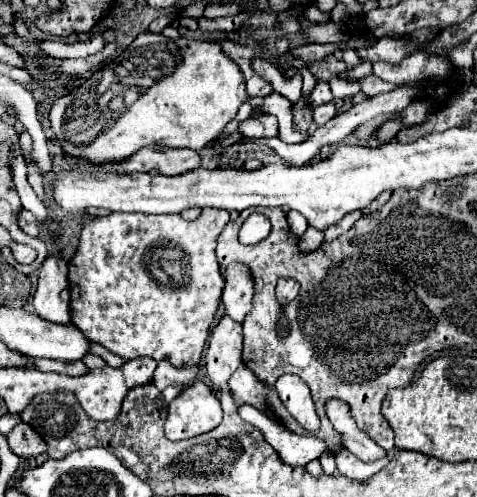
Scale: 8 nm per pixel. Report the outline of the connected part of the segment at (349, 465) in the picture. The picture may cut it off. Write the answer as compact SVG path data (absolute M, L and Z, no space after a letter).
M341 452L341 454L337 454L335 460L337 460L337 472L351 480L367 480L375 472L379 472L383 466L389 464L387 456L377 462L361 462L351 452Z

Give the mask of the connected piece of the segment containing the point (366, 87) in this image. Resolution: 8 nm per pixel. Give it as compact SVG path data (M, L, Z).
M367 76L367 78L363 78L361 80L361 90L363 90L363 94L365 96L377 96L379 92L389 92L389 90L393 90L395 86L393 84L387 84L387 82L383 82L381 78L377 78L377 76Z

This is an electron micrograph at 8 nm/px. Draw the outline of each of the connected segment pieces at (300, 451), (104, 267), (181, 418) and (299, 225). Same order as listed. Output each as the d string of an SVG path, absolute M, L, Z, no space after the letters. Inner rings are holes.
M249 404L239 406L239 416L259 428L265 440L269 440L273 450L277 450L281 460L285 460L285 464L289 466L305 466L313 458L319 458L323 452L327 452L323 440L311 434L297 436Z
M205 208L201 216L193 222L183 220L179 214L121 214L113 212L109 216L97 216L97 218L87 218L83 224L83 230L79 234L79 244L75 250L75 256L69 260L69 290L71 290L71 322L85 332L85 336L101 346L105 346L109 352L117 354L123 360L133 360L139 356L151 356L155 360L169 360L173 366L197 366L203 354L203 346L207 344L209 330L215 320L215 312L219 306L221 290L225 286L225 280L219 274L219 264L215 258L215 246L217 246L217 236L229 222L229 212L227 210L213 210Z
M193 382L171 400L165 420L165 436L169 440L185 440L205 434L221 424L221 404L213 390L203 382Z
M289 210L289 212L287 212L287 222L289 222L289 236L301 238L301 236L305 234L305 230L307 230L307 220L305 220L305 216L301 216L299 212Z

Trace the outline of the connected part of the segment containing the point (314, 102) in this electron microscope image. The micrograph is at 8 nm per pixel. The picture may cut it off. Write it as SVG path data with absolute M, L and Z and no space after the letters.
M319 82L313 92L309 94L309 108L315 108L319 104L325 104L325 102L331 102L333 100L333 94L329 90L329 84L327 82Z

